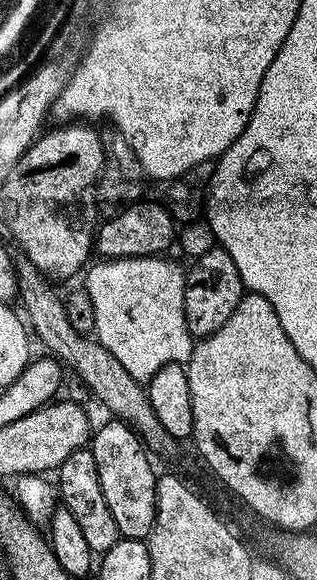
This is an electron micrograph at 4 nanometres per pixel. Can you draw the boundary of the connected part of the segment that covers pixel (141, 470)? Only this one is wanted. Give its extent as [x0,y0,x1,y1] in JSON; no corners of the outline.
[90,420,159,539]

